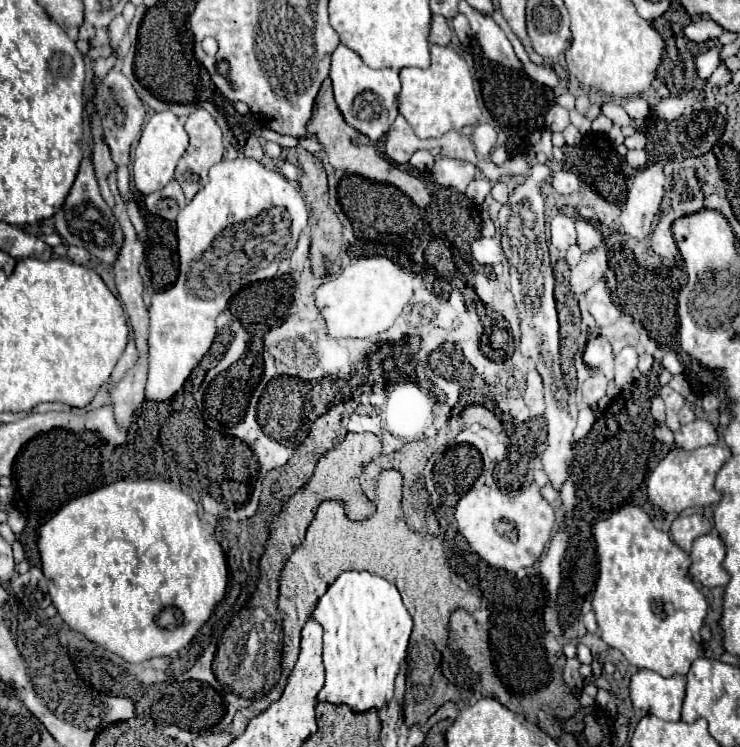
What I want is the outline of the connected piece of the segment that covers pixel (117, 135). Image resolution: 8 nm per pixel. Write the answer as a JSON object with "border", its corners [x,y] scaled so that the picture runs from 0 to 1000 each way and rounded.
{"border":[[[150,91],[131,115],[131,147],[139,166],[139,187],[150,201],[150,212],[158,222],[174,220],[174,198],[180,187],[191,182],[191,171],[196,163],[196,142],[188,134],[182,118],[172,107],[172,102],[161,91]]]}

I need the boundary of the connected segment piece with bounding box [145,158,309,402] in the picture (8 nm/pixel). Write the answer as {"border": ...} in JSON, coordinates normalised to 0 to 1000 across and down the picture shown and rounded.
{"border":[[[342,212],[301,214],[282,228],[280,246],[239,289],[242,321],[242,369],[226,388],[212,388],[204,396],[201,412],[201,506],[199,535],[223,538],[247,519],[258,495],[282,471],[293,447],[291,428],[307,415],[309,402],[334,380],[366,375],[374,367],[377,351],[391,345],[401,329],[407,308],[415,303],[415,276],[404,252],[382,233],[361,228]]]}

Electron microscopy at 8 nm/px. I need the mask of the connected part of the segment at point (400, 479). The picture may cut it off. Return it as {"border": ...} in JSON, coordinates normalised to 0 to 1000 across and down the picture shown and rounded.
{"border":[[[553,592],[553,594],[545,597],[545,602],[531,605],[526,610],[515,610],[509,616],[512,624],[515,624],[515,629],[520,629],[520,627],[534,627],[534,629],[518,632],[512,637],[512,648],[509,648],[509,637],[504,637],[504,621],[499,621],[501,624],[501,632],[496,632],[496,635],[501,635],[501,643],[499,643],[499,659],[501,661],[496,659],[496,667],[499,669],[507,667],[507,651],[509,651],[509,685],[499,696],[477,699],[477,696],[472,696],[466,691],[464,677],[458,672],[453,672],[453,669],[434,672],[431,680],[428,680],[428,688],[426,688],[423,699],[415,707],[411,723],[405,731],[399,734],[399,739],[391,744],[385,760],[382,760],[377,783],[376,815],[380,819],[380,825],[382,825],[382,884],[380,884],[380,905],[382,908],[388,905],[388,910],[391,900],[396,897],[404,878],[407,841],[409,841],[412,830],[420,827],[420,819],[423,819],[428,803],[442,793],[442,787],[458,772],[461,766],[466,766],[466,763],[496,763],[496,766],[509,768],[509,771],[515,771],[515,774],[520,774],[520,776],[526,776],[526,779],[531,779],[536,784],[536,790],[539,790],[539,795],[545,801],[545,809],[547,809],[547,814],[550,811],[550,817],[553,817],[553,822],[558,825],[558,833],[561,833],[549,881],[550,926],[547,926],[545,950],[547,950],[547,969],[550,972],[574,969],[577,961],[582,956],[588,956],[588,950],[604,940],[604,937],[618,940],[622,936],[622,922],[615,916],[609,916],[599,905],[599,897],[596,897],[599,876],[604,876],[604,867],[607,867],[607,825],[618,814],[626,814],[631,819],[647,817],[647,811],[645,811],[645,803],[647,801],[642,795],[636,795],[636,793],[623,790],[618,782],[609,779],[609,774],[607,774],[607,758],[599,750],[599,731],[596,731],[596,726],[591,720],[595,714],[595,703],[580,676],[580,660],[577,659],[577,651],[574,652],[574,645],[582,645],[582,627],[585,627],[591,613],[595,610],[592,606],[584,610],[582,608],[585,608],[585,602],[577,600],[574,592]]]}

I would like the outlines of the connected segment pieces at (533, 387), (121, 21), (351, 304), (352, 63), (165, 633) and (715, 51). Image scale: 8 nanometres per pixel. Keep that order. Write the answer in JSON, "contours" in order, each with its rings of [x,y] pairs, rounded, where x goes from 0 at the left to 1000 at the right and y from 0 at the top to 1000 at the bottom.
{"contours":[[[[720,494],[712,501],[712,519],[709,519],[709,539],[715,544],[720,558],[732,557],[736,552],[734,511],[728,499]]],[[[161,19],[161,21],[155,21],[155,27],[147,32],[147,56],[150,56],[153,64],[161,62],[164,51],[169,48],[169,43],[172,43],[172,29],[169,29],[169,24]]],[[[523,343],[485,345],[474,351],[453,375],[428,386],[426,402],[453,452],[501,452],[520,444],[536,428],[539,412],[558,394],[558,367],[545,364]]],[[[458,59],[447,78],[447,107],[450,107],[450,123],[455,142],[466,161],[493,182],[499,182],[504,190],[509,190],[531,166],[531,161],[539,155],[539,123],[542,123],[542,107],[536,94],[504,94],[466,59]]],[[[158,643],[147,651],[139,651],[134,656],[126,656],[120,661],[112,661],[107,667],[99,667],[93,675],[88,675],[74,691],[69,691],[53,710],[53,742],[58,752],[58,768],[66,776],[66,795],[69,803],[80,819],[80,825],[107,849],[128,859],[131,865],[169,881],[177,889],[188,889],[193,884],[201,884],[207,878],[228,878],[234,873],[242,873],[245,867],[255,865],[266,843],[282,830],[288,814],[301,803],[307,790],[307,752],[304,742],[296,731],[296,726],[274,710],[272,696],[266,691],[266,677],[258,664],[253,664],[245,656],[231,653],[223,643]]],[[[961,64],[961,67],[955,67],[953,72],[947,72],[945,78],[942,78],[942,94],[945,94],[945,102],[947,104],[958,104],[966,94],[969,94],[969,88],[974,86],[974,78],[972,78],[972,64]]]]}

